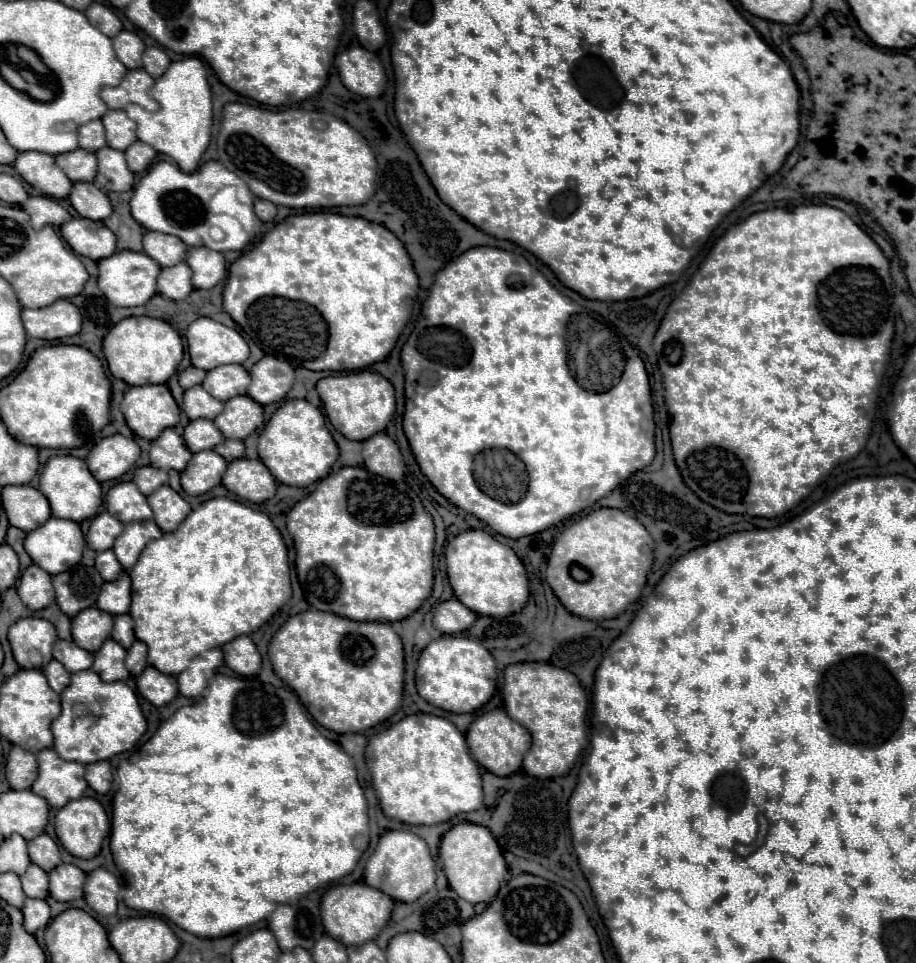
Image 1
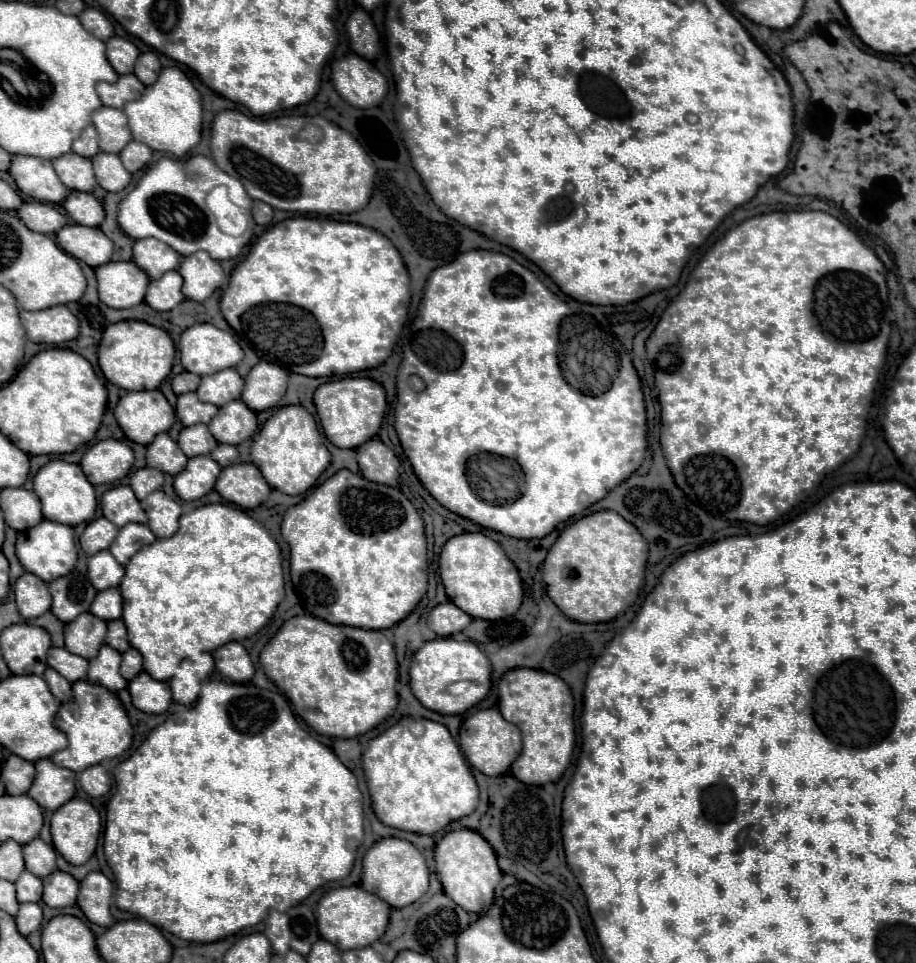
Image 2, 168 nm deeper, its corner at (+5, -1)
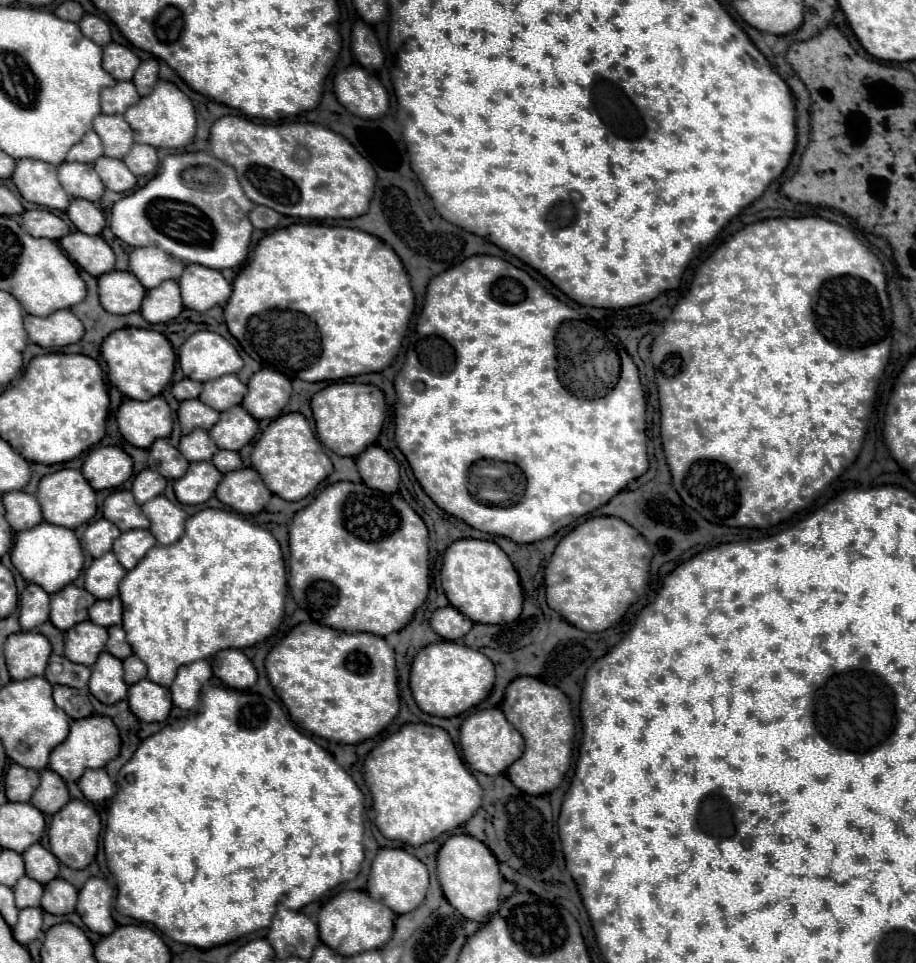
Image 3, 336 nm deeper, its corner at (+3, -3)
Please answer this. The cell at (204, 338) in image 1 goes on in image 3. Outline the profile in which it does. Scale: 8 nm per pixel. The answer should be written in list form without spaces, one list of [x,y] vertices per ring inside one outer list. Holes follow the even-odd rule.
[[[214,331],[192,333],[180,347],[178,359],[184,375],[200,383],[242,369],[242,357],[234,345]]]

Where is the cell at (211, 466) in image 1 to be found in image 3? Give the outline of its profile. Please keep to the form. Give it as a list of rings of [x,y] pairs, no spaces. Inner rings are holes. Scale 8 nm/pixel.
[[[210,461],[204,463],[190,463],[184,477],[174,481],[176,499],[184,505],[198,505],[206,503],[212,495],[216,485],[220,483],[222,473]]]

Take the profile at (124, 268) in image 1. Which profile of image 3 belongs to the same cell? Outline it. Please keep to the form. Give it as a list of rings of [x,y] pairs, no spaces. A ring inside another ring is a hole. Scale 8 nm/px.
[[[108,271],[98,277],[98,287],[102,307],[116,315],[138,311],[146,295],[144,285],[130,271]]]

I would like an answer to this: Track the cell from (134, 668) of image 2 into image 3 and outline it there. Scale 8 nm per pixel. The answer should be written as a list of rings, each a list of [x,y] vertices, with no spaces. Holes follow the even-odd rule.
[[[130,655],[122,663],[124,663],[124,681],[128,685],[146,677],[146,667],[144,667],[144,663],[140,663],[140,659],[136,659],[136,655]]]

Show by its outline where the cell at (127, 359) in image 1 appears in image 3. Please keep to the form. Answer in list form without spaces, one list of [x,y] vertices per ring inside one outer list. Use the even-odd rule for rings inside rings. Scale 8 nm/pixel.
[[[124,327],[110,333],[102,343],[102,359],[108,365],[108,379],[114,387],[118,387],[130,399],[150,399],[162,393],[162,389],[170,383],[176,363],[176,353],[170,341],[150,329]]]

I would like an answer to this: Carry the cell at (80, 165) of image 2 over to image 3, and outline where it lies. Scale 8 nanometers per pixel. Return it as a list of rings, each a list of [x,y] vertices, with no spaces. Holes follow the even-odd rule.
[[[62,163],[58,165],[58,179],[64,191],[72,197],[82,199],[100,199],[104,193],[104,185],[100,183],[100,177],[96,175],[94,167],[88,163]]]

